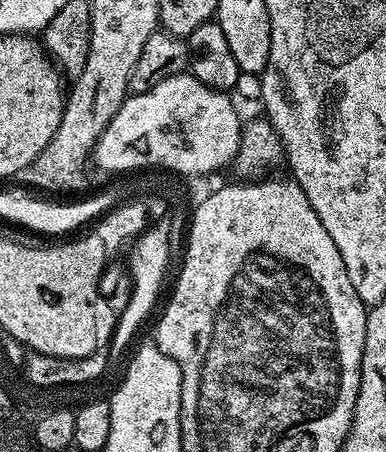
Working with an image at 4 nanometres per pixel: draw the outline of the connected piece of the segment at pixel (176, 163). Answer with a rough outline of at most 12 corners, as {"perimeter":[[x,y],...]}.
{"perimeter":[[192,73],[129,95],[99,137],[115,173],[228,168],[243,126]]}

